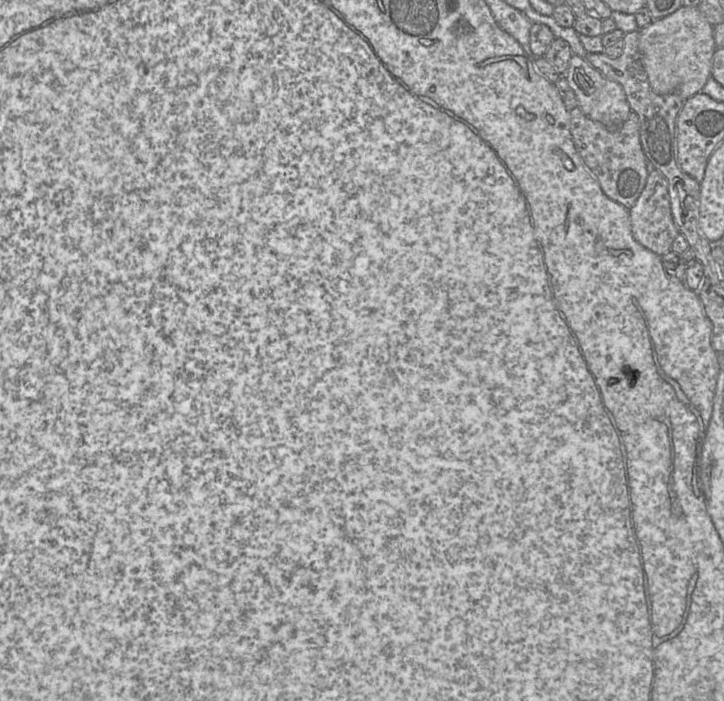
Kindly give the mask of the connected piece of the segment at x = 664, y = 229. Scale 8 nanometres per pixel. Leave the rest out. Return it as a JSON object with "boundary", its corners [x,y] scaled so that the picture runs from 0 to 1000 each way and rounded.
{"boundary":[[[898,240],[892,262],[877,291],[869,298],[872,331],[876,341],[901,361],[914,365],[927,358],[927,351],[938,332],[930,314],[923,261],[919,252],[906,243]]]}

